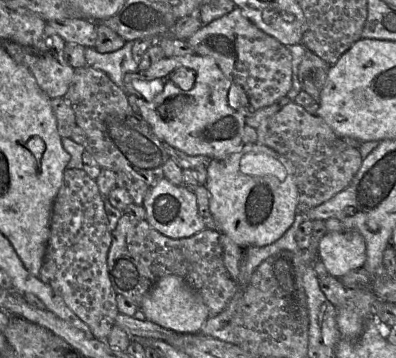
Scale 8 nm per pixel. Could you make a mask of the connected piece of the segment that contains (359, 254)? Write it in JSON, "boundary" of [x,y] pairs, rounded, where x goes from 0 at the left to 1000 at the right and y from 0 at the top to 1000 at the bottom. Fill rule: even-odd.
{"boundary":[[[896,640],[826,648],[806,676],[801,723],[816,732],[828,768],[861,777],[919,743],[922,670]]]}

